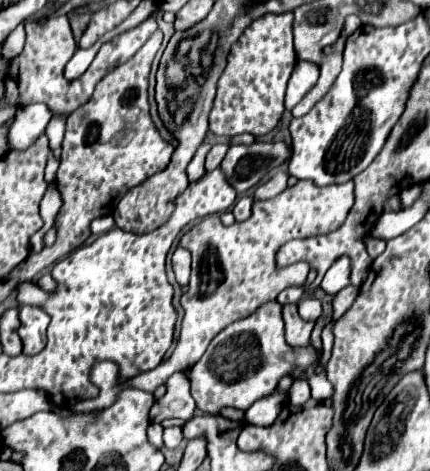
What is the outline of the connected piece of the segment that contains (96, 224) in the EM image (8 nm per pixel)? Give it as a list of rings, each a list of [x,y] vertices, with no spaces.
[[[108,215],[108,217],[100,217],[96,221],[92,221],[92,233],[94,235],[102,235],[106,231],[110,231],[114,227],[114,219]]]

